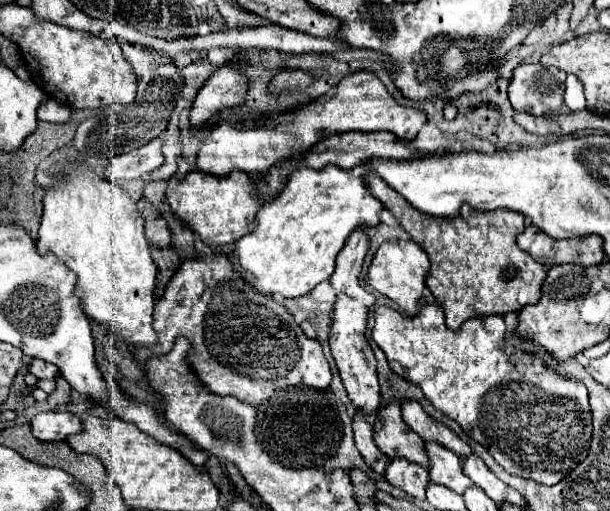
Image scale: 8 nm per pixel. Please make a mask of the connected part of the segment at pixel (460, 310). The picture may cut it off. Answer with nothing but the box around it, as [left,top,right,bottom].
[365,174,545,330]

